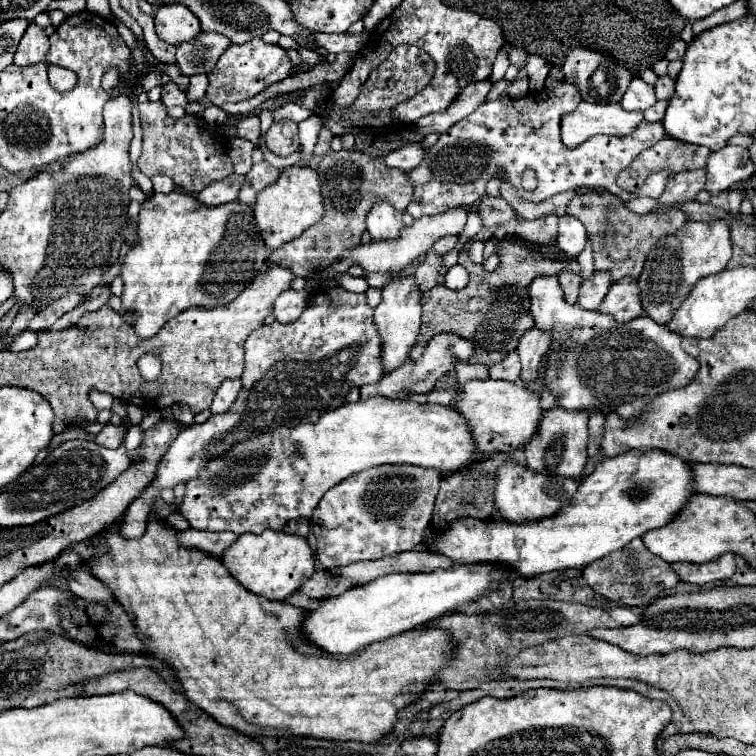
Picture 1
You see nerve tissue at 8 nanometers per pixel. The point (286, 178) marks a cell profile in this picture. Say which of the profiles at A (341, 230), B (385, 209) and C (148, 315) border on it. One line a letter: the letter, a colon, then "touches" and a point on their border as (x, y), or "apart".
A: touches (319, 219)
B: apart
C: touches (258, 230)

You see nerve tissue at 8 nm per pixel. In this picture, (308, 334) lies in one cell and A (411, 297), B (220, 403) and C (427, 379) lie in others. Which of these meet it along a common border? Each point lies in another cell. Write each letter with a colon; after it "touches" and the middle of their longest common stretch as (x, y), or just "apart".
A: touches (380, 340)
B: touches (235, 399)
C: touches (373, 382)

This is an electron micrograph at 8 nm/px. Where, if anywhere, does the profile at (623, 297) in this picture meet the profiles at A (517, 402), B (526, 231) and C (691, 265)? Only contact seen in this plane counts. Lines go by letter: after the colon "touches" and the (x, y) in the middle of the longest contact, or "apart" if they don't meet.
A: apart
B: apart
C: touches (640, 296)

